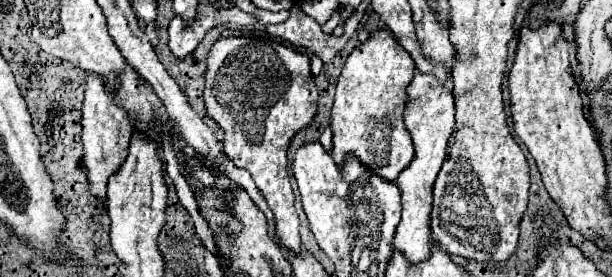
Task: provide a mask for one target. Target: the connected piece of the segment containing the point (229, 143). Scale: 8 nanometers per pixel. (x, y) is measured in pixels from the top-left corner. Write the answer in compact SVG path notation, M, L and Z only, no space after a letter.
M226 36L212 44L206 56L206 72L204 72L206 88L204 100L208 114L220 124L224 134L224 152L238 166L250 172L258 190L268 200L270 210L276 216L276 230L280 242L298 252L300 250L300 234L298 234L298 214L294 210L294 192L290 186L288 174L288 144L292 136L308 126L317 112L318 90L314 86L314 76L310 72L308 54L294 50L274 38L250 38L250 36Z

